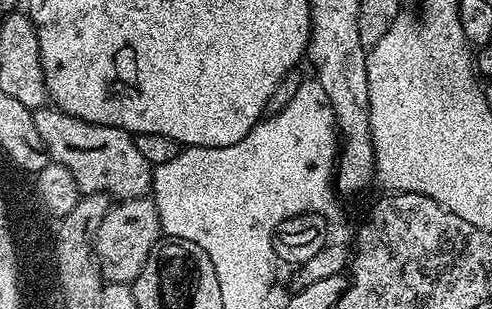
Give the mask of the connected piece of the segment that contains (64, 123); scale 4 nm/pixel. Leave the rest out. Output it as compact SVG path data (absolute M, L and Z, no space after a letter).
M56 107L37 108L32 110L32 115L35 131L39 131L50 161L57 161L67 167L71 175L75 175L75 183L81 188L82 194L103 193L117 201L129 201L150 192L154 166L143 159L133 137L124 129L87 123Z

